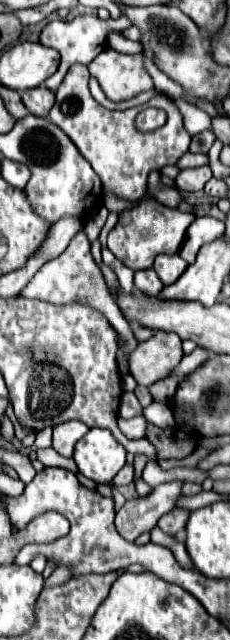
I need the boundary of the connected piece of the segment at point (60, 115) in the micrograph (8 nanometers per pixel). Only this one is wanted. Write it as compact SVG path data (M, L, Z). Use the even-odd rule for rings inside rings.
M72 66L56 92L56 104L52 106L48 118L70 136L70 140L76 144L82 156L92 164L94 172L100 176L106 190L112 190L116 196L124 200L138 202L146 194L148 174L152 170L162 170L168 164L176 164L176 160L190 146L190 134L184 130L182 116L168 96L158 94L142 106L124 112L112 112L92 98L88 90L88 78L90 74L86 66ZM146 108L164 110L168 114L166 124L152 132L140 132L136 128L136 116Z

